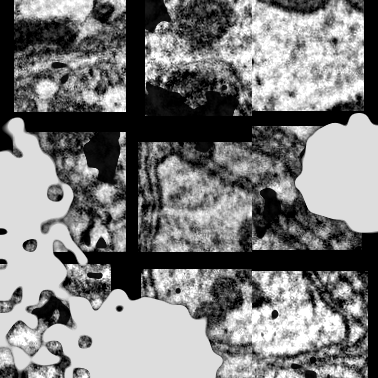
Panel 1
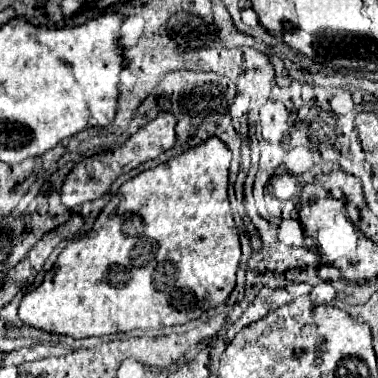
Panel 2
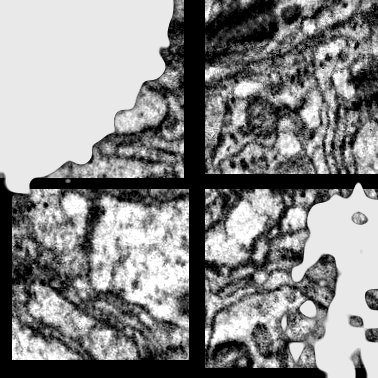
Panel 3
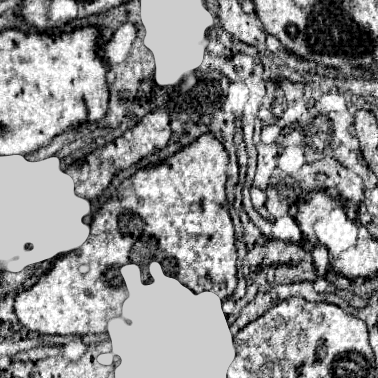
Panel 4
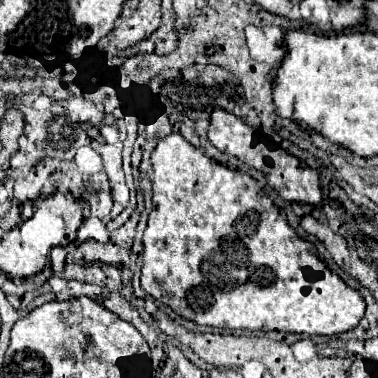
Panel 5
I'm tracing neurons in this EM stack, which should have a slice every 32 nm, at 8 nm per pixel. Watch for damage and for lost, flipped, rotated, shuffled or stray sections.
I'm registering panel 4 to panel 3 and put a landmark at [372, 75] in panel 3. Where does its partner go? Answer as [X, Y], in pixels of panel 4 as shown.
[209, 90]

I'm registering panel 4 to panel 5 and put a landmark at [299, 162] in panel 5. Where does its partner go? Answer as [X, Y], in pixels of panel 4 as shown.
[78, 162]

